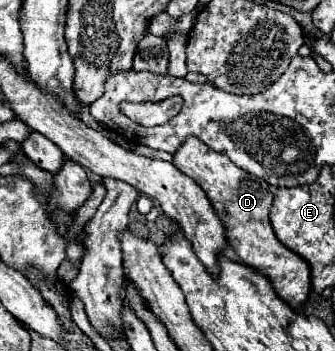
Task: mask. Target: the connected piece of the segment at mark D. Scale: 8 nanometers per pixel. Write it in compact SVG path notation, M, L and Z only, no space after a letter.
M188 137L180 145L172 163L176 169L180 169L184 175L192 177L204 189L216 215L220 217L220 221L224 221L222 225L226 227L230 247L238 253L242 263L248 267L254 267L258 273L266 275L272 281L272 287L278 293L278 297L284 299L288 305L292 305L292 307L302 305L310 291L310 267L300 255L296 255L294 251L284 247L278 241L278 237L274 235L274 229L268 219L270 205L274 199L270 185L266 181L246 173L244 169L236 167L226 155L212 151L196 137Z

